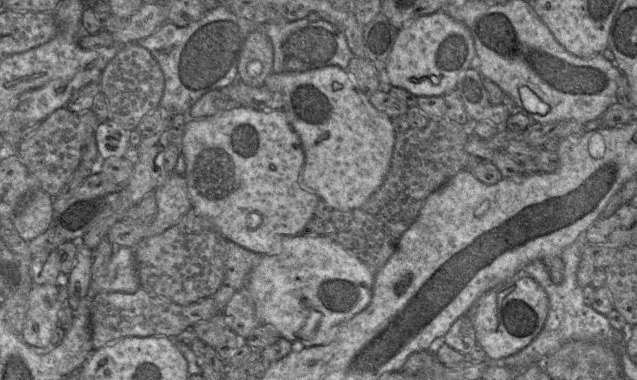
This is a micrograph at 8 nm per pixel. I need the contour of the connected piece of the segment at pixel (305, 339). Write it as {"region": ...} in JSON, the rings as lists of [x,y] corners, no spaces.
{"region":[[[284,236],[280,238],[282,252],[262,255],[251,271],[245,287],[249,290],[262,324],[271,326],[280,337],[299,341],[305,347],[331,343],[341,327],[363,311],[371,302],[375,273],[337,242],[325,236]]]}

